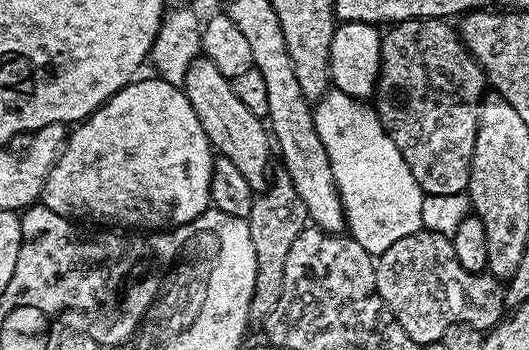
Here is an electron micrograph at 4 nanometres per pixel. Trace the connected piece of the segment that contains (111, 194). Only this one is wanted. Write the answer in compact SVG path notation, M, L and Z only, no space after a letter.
M156 75L140 80L119 89L105 105L69 132L60 157L44 183L42 203L50 211L96 227L167 231L198 219L198 215L208 210L214 150L206 131L202 131L202 123L198 123L198 115L194 115L194 107L190 107L190 99L183 88L172 86Z

